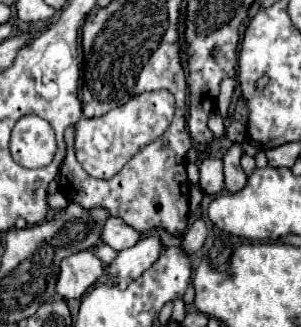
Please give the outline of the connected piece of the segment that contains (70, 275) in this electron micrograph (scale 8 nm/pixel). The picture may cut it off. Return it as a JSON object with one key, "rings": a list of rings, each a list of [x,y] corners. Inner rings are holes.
{"rings":[[[90,251],[74,253],[60,263],[60,275],[56,281],[56,293],[64,299],[82,297],[94,281],[104,273],[104,263]]]}

